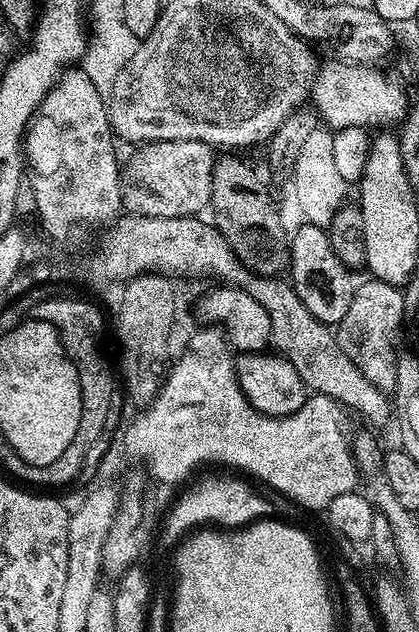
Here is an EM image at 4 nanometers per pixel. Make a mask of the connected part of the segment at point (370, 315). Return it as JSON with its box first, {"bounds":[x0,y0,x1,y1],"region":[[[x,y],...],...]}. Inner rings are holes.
{"bounds":[334,277,403,393],"region":[[[374,277],[368,278],[368,283],[359,283],[353,293],[353,301],[349,301],[349,309],[345,309],[345,317],[334,328],[334,334],[339,345],[350,361],[361,371],[366,380],[371,381],[377,389],[391,393],[397,385],[397,336],[403,325],[403,291]]]}

